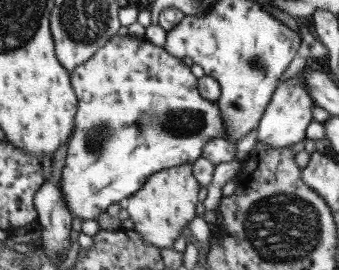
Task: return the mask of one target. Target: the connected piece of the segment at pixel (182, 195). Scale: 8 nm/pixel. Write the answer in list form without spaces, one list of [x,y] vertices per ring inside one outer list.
[[[187,162],[183,165],[165,168],[149,179],[148,183],[135,196],[125,201],[126,210],[134,223],[136,231],[157,248],[180,248],[183,240],[181,231],[187,229],[187,223],[197,215],[201,185],[193,175],[193,165]]]

